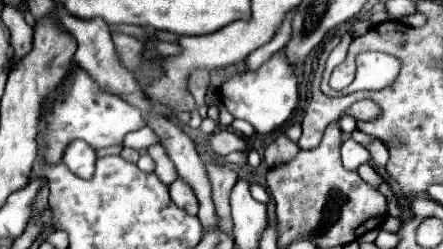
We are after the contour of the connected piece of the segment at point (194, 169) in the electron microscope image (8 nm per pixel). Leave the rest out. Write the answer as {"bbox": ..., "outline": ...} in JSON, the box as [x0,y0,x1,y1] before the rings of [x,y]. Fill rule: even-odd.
{"bbox":[148,117,216,227],"outline":[[[148,117],[148,127],[154,129],[154,133],[160,137],[160,143],[166,147],[170,159],[176,165],[178,177],[182,177],[186,183],[192,185],[198,201],[200,211],[198,219],[202,227],[210,227],[216,223],[216,211],[214,203],[210,199],[210,183],[204,171],[204,163],[196,153],[194,141],[182,131],[182,127],[176,121],[170,121],[168,117]]]}

